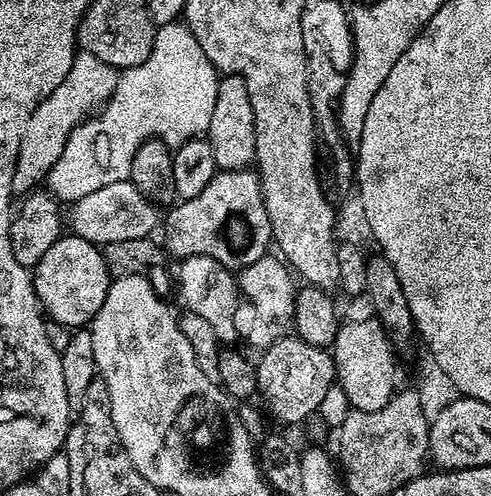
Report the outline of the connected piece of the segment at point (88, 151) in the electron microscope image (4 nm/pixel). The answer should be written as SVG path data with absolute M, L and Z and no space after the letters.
M183 21L158 26L150 56L142 60L142 64L123 71L119 75L113 94L102 109L85 118L70 132L62 154L58 156L57 162L50 168L46 177L46 186L52 197L61 203L71 204L82 200L82 196L90 196L90 192L106 184L129 181L128 173L136 149L149 138L158 138L170 148L175 148L192 138L207 135L210 112L214 112L219 83L218 71L210 64L210 60L206 60L202 44L194 40Z

